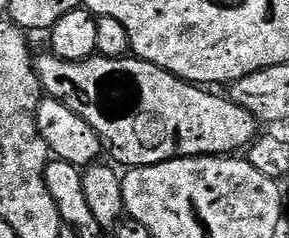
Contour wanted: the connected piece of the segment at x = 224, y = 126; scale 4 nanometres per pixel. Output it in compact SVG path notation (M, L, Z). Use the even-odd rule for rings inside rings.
M53 54L39 55L34 69L42 83L43 93L49 99L64 102L102 140L108 149L109 159L123 169L143 168L160 162L178 160L182 156L234 156L249 149L260 132L260 122L248 110L236 106L225 95L213 96L213 91L188 80L173 76L168 70L147 60L123 58L113 60L93 55L88 60L62 60Z

